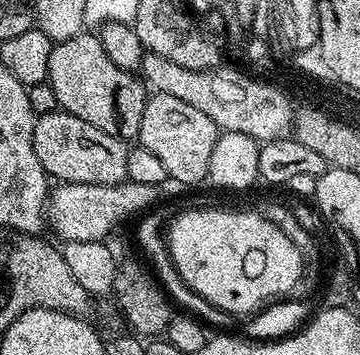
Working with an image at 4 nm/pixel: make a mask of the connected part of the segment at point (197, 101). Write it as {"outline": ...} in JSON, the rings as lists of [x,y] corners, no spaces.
{"outline":[[[147,52],[141,65],[141,76],[148,89],[158,94],[169,94],[169,98],[181,98],[181,102],[189,102],[201,114],[213,118],[215,125],[225,132],[249,134],[260,142],[269,140],[269,134],[277,132],[285,118],[287,106],[279,92],[272,92],[262,84],[253,84],[251,74],[238,72],[235,68],[186,68],[169,58],[159,56],[155,52]]]}

